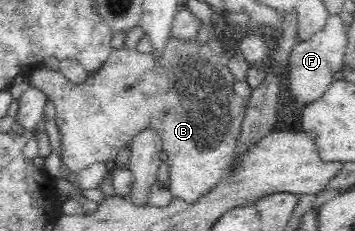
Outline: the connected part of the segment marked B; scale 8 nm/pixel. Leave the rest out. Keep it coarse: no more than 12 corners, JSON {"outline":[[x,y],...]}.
{"outline":[[208,46],[113,48],[82,84],[41,65],[63,174],[160,135],[169,191],[228,173],[244,118]]}

